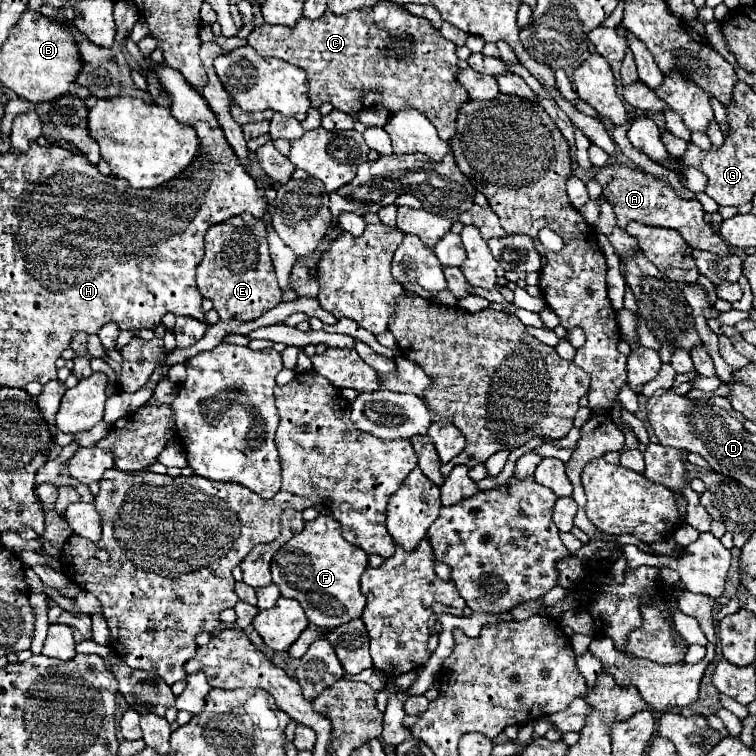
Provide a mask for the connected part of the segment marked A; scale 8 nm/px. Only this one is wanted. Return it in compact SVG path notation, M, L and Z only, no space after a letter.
M621 164L603 166L595 174L595 180L603 188L603 198L613 206L619 228L625 228L631 220L651 224L651 226L675 228L683 236L683 240L693 248L709 250L717 256L727 256L731 252L729 246L715 234L711 224L705 222L705 218L703 218L705 212L703 212L699 200L679 198L675 194L675 190L671 186L667 186L663 180L657 180L655 176L651 176L647 172L641 172L641 170L635 170L629 166L621 166Z

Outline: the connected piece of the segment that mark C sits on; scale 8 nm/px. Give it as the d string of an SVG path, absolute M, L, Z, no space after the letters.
M379 2L371 8L361 8L343 16L335 16L333 12L325 12L319 20L301 18L295 30L289 30L285 26L271 26L263 24L257 26L247 42L255 48L259 56L271 56L285 60L293 66L299 66L307 72L309 82L309 100L313 108L319 108L323 102L331 102L337 110L343 110L347 114L361 112L363 108L373 106L385 106L389 114L395 114L399 110L419 110L425 114L433 126L439 132L439 138L445 142L453 140L453 134L457 132L457 114L463 102L469 100L467 90L455 80L455 74L459 72L457 66L457 54L455 44L445 40L441 30L433 28L433 24L421 16L415 16L407 12L399 4L391 2Z

